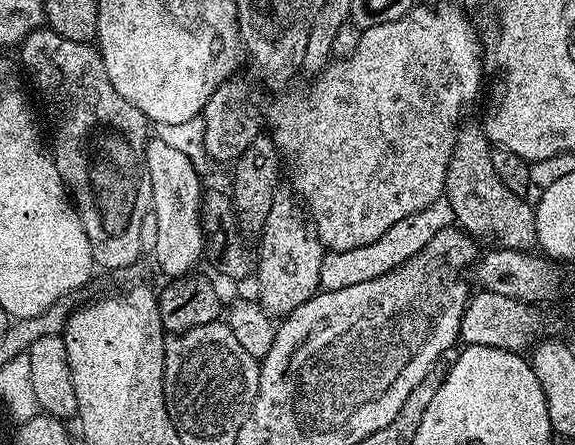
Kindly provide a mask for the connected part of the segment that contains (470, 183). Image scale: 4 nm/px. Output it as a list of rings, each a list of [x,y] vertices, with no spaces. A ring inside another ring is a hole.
[[[462,126],[457,132],[443,197],[451,205],[456,226],[474,238],[494,239],[497,242],[494,244],[506,251],[532,252],[537,247],[534,204],[528,198],[511,193],[511,189],[499,181],[499,173],[495,173],[495,164],[491,162],[493,153],[484,126]]]

